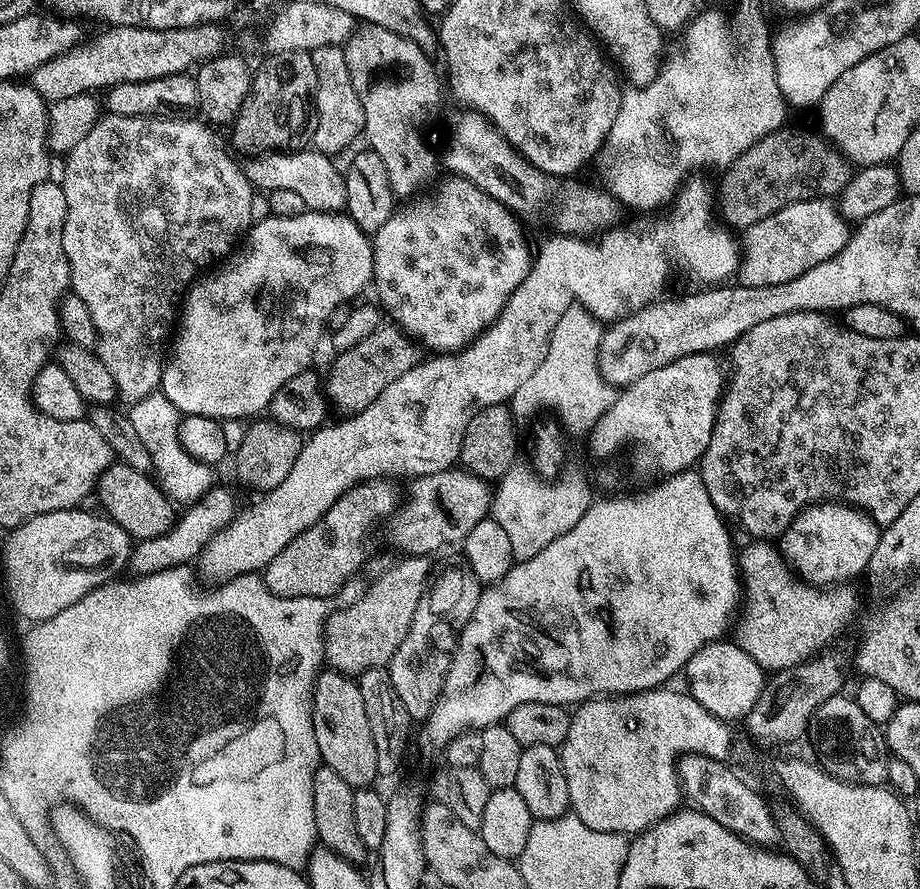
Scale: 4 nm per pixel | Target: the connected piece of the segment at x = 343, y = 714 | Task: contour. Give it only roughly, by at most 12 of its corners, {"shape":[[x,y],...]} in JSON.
{"shape":[[321,671],[312,721],[323,767],[378,780],[359,683]]}

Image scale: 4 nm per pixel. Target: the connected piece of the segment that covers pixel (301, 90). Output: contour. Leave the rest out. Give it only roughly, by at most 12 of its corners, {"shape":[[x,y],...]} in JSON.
{"shape":[[310,52],[255,69],[231,129],[244,148],[296,150],[316,90]]}

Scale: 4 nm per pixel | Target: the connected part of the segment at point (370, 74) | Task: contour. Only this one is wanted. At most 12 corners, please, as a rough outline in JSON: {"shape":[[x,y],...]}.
{"shape":[[394,30],[343,49],[393,193],[438,168],[420,133],[440,100],[433,57]]}

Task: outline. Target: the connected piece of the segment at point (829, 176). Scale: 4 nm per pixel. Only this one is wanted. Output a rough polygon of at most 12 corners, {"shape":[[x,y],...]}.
{"shape":[[791,126],[723,169],[718,216],[754,226],[839,197],[853,165]]}

